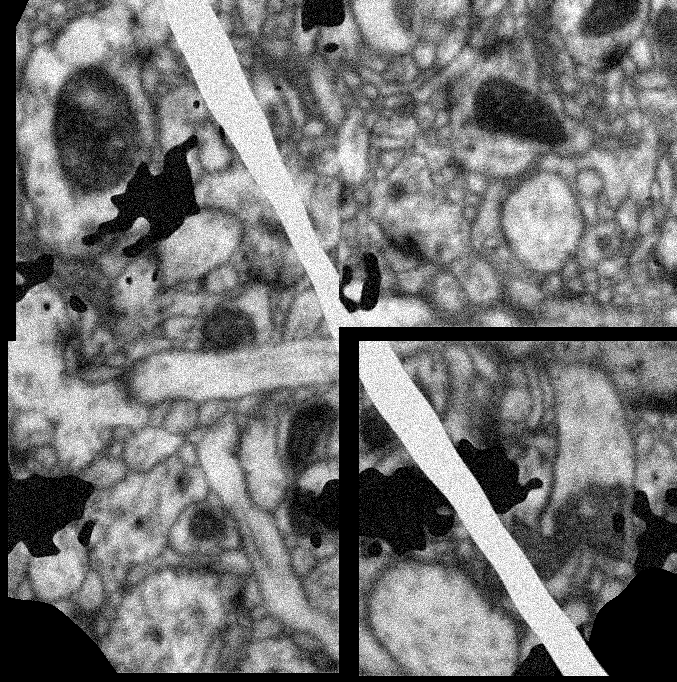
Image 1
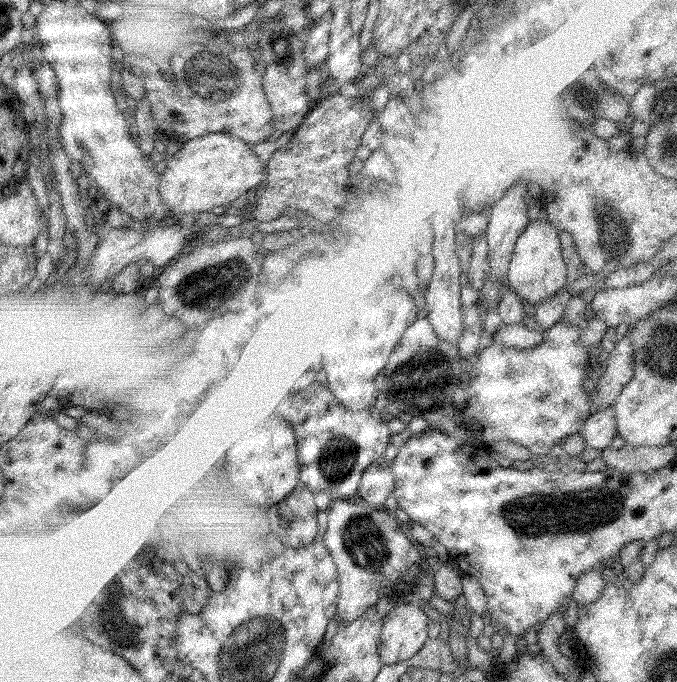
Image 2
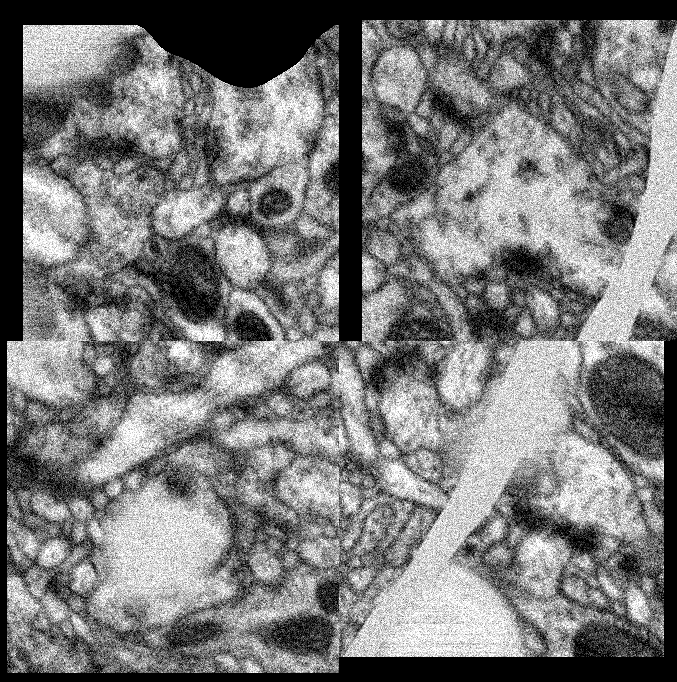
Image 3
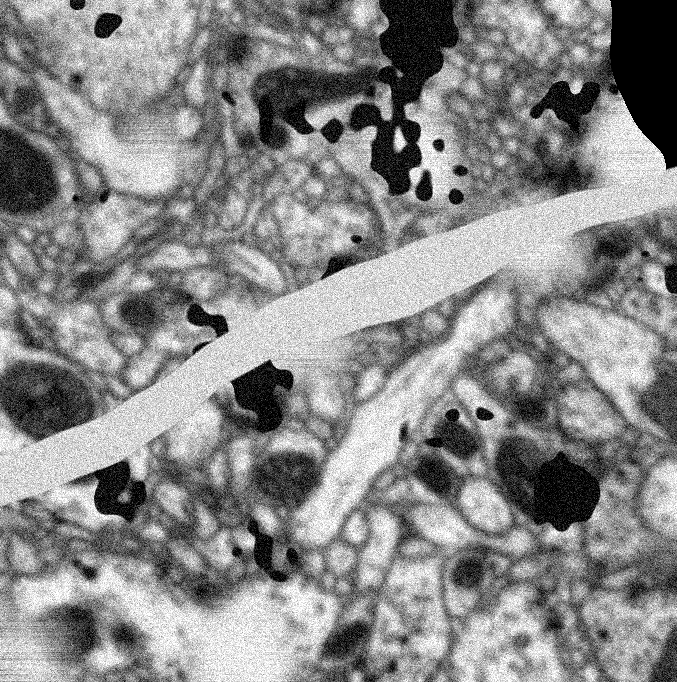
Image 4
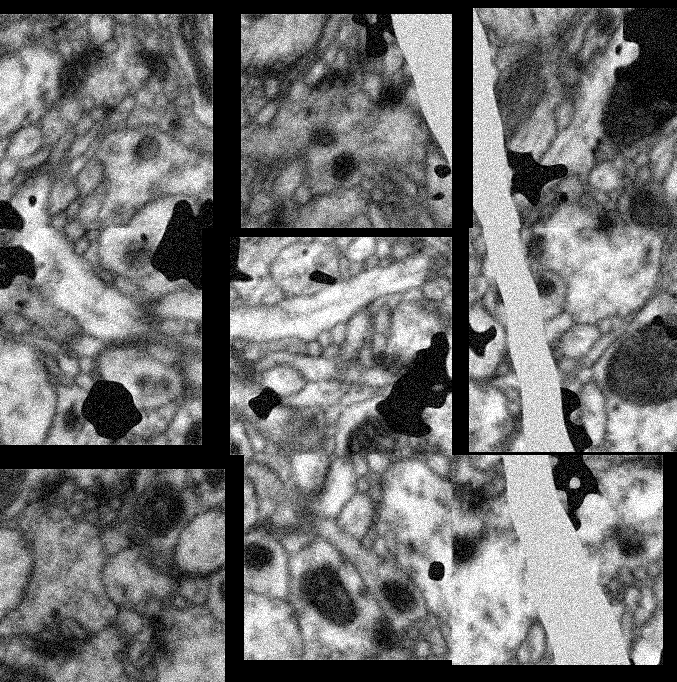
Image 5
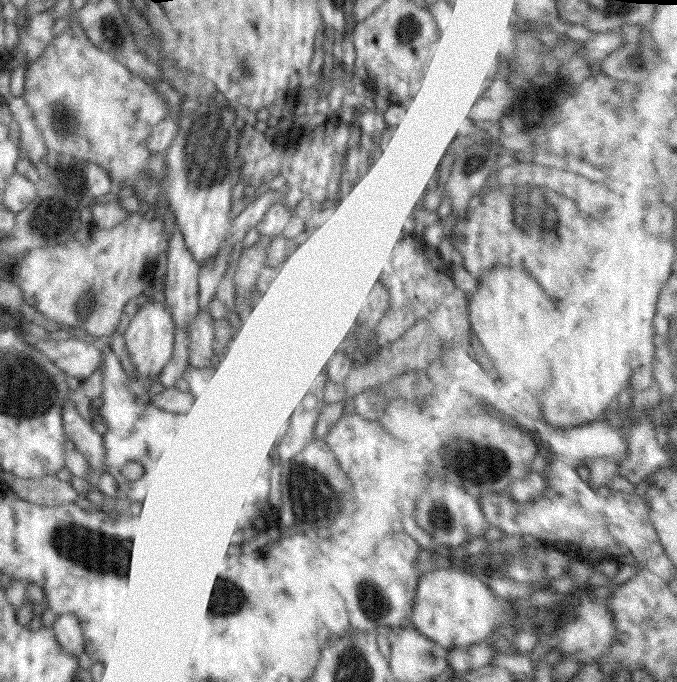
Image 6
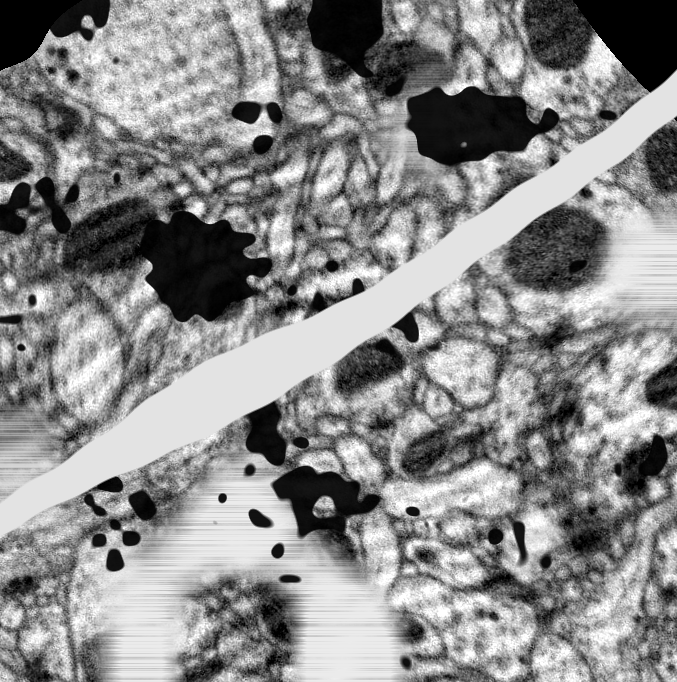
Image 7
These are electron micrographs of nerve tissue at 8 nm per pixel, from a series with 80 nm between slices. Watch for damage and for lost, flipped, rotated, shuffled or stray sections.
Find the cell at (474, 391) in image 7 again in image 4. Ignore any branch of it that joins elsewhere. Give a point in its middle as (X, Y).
(194, 431)

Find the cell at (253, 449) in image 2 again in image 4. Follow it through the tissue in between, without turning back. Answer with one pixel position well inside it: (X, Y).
(483, 506)

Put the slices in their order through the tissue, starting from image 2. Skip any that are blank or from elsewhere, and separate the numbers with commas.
2, 6, 5, 3, 4, 1, 7

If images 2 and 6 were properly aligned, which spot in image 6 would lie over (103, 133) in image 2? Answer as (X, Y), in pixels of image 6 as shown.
(612, 337)

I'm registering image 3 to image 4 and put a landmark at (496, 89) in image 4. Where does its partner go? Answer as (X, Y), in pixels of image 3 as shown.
(66, 576)

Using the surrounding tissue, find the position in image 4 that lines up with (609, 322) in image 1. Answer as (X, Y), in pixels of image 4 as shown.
(508, 185)

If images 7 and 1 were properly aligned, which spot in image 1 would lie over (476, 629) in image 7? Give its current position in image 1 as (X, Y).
(130, 519)

